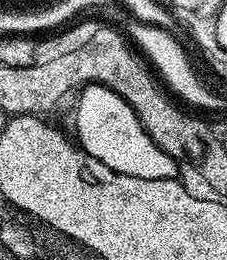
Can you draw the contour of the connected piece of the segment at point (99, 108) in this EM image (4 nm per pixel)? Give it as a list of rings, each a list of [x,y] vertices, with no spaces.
[[[103,83],[85,84],[77,94],[76,125],[77,144],[81,150],[102,161],[115,172],[127,176],[140,177],[142,180],[172,180],[179,178],[179,162],[170,157],[159,145],[149,137],[145,127],[134,109],[117,91]]]

